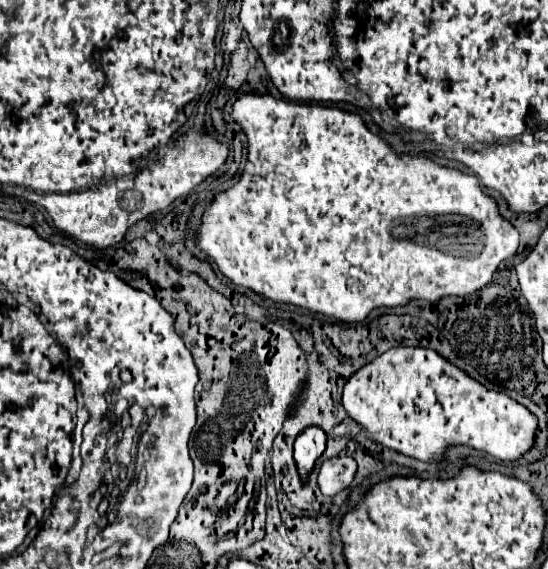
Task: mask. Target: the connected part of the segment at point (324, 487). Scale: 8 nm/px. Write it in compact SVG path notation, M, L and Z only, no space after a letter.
M336 456L322 464L318 486L324 496L336 496L346 490L356 476L356 462L350 456Z

